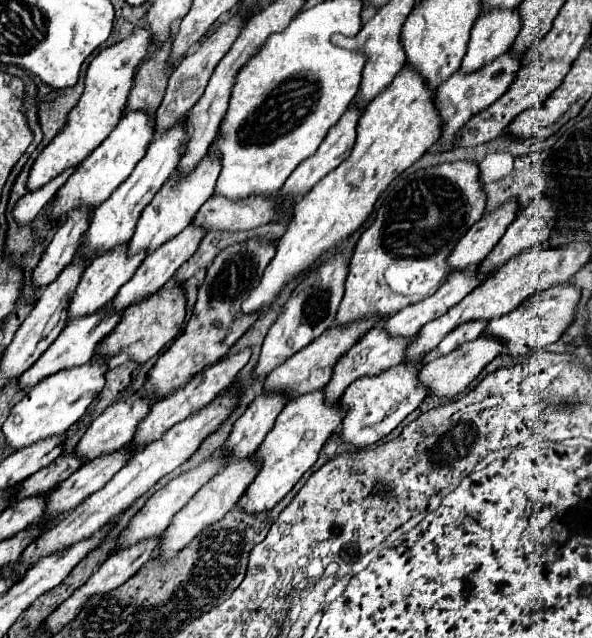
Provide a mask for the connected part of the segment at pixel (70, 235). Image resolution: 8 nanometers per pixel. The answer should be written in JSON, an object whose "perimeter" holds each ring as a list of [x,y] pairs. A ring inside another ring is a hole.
{"perimeter":[[[75,210],[69,214],[69,218],[61,224],[61,228],[57,228],[53,240],[45,248],[41,262],[31,272],[33,286],[39,288],[49,286],[61,274],[61,270],[73,262],[81,234],[85,232],[87,226],[89,226],[89,216],[85,210]]]}

